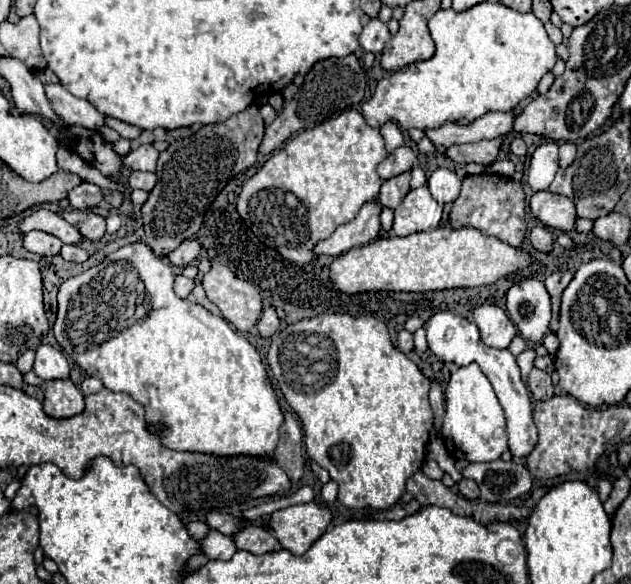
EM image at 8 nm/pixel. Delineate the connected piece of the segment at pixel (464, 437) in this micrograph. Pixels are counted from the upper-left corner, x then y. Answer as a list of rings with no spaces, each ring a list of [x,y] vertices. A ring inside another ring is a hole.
[[[474,364],[458,368],[446,386],[446,414],[442,422],[442,438],[448,454],[454,460],[466,458],[470,462],[492,462],[508,450],[508,434],[504,410],[492,390],[488,378]]]

